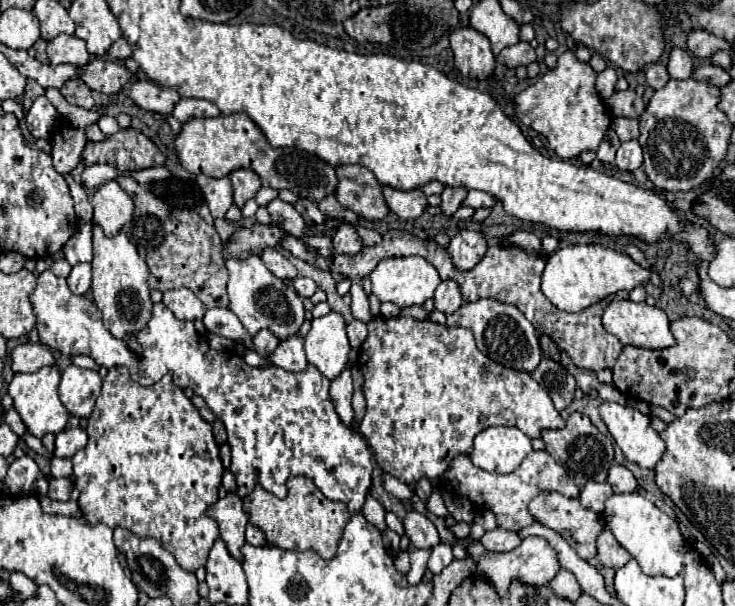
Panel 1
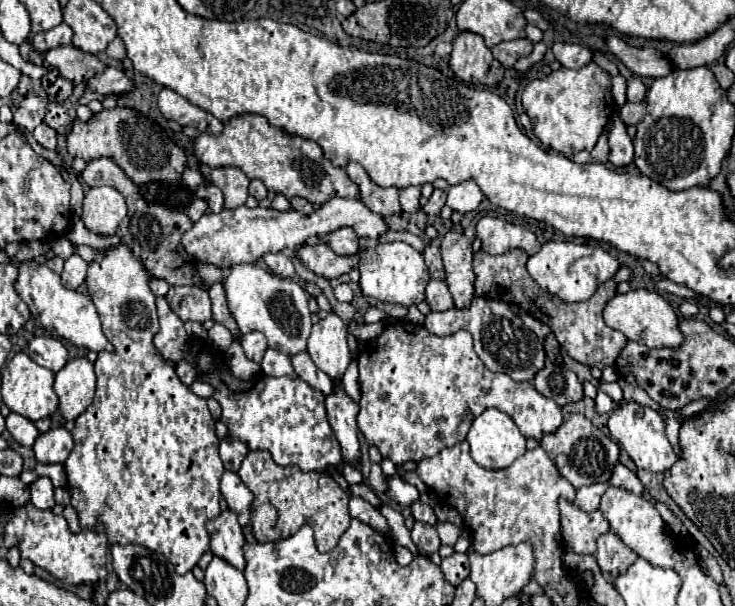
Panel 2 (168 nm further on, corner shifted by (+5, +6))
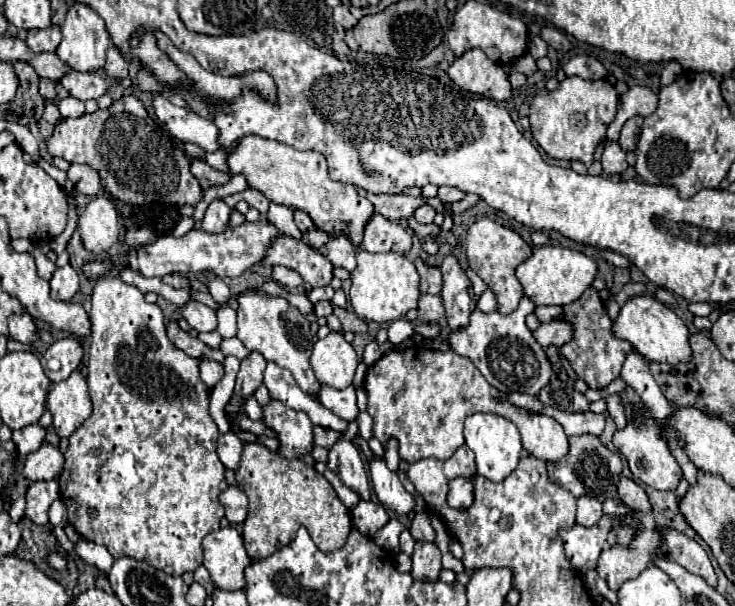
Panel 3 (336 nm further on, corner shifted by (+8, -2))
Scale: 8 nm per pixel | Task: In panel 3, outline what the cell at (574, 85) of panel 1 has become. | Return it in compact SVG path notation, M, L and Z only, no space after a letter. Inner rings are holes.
M567 77L559 83L557 91L539 95L531 103L531 133L535 141L545 149L553 159L581 161L585 167L593 163L593 153L599 143L603 143L609 123L617 115L619 97L615 87L607 79L585 81L581 77Z

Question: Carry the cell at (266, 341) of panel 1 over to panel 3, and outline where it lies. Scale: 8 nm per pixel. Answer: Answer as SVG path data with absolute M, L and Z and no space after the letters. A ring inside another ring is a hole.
M251 353L247 359L241 361L241 369L237 373L233 395L231 395L229 403L225 405L225 415L231 423L237 415L243 415L243 405L245 405L247 397L251 397L257 391L257 387L261 385L265 365L267 365L267 361L259 353Z

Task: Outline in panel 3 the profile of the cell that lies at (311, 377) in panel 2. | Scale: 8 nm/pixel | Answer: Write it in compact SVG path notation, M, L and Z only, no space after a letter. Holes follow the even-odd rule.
M321 387L319 403L345 421L355 421L357 415L359 415L355 387L347 387L343 391L335 391L331 387Z

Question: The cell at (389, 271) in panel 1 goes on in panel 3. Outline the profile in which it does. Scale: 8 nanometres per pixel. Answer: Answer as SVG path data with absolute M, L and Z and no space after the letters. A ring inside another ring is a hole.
M357 251L357 269L351 273L351 281L353 281L353 285L349 291L349 301L361 319L369 319L369 321L377 321L377 323L389 323L389 321L405 317L405 313L409 309L417 307L419 275L417 275L415 265L405 255L383 255L383 253Z

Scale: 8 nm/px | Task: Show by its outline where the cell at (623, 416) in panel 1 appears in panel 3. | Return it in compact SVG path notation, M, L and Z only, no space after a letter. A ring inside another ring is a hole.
M627 423L623 431L615 433L613 445L625 455L629 469L633 473L633 479L643 485L649 485L659 491L675 491L679 481L683 479L681 467L675 461L675 457L671 455L667 443L659 439L659 427L655 427L655 423L647 423L647 427L631 427L631 423Z

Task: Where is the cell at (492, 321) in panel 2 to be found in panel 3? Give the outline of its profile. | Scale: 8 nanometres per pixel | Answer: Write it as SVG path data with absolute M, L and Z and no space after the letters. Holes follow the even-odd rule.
M521 299L519 309L501 315L499 311L495 313L481 313L475 309L471 313L471 323L465 329L451 331L441 335L441 339L449 341L453 351L471 359L473 365L481 371L481 375L501 393L527 393L537 397L539 391L549 383L551 379L551 363L545 357L543 347L537 343L533 337L531 329L525 325L525 317L533 313L535 305L529 299Z

